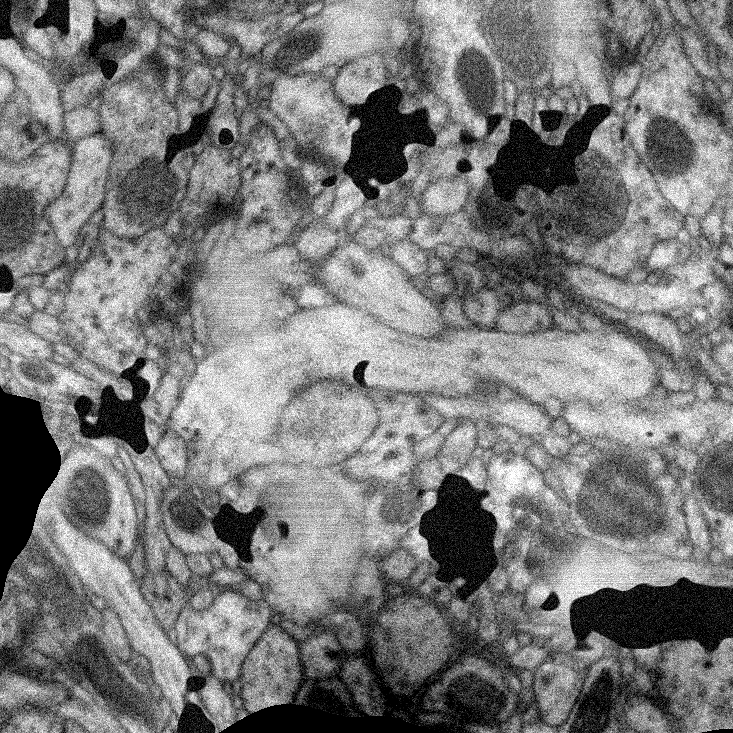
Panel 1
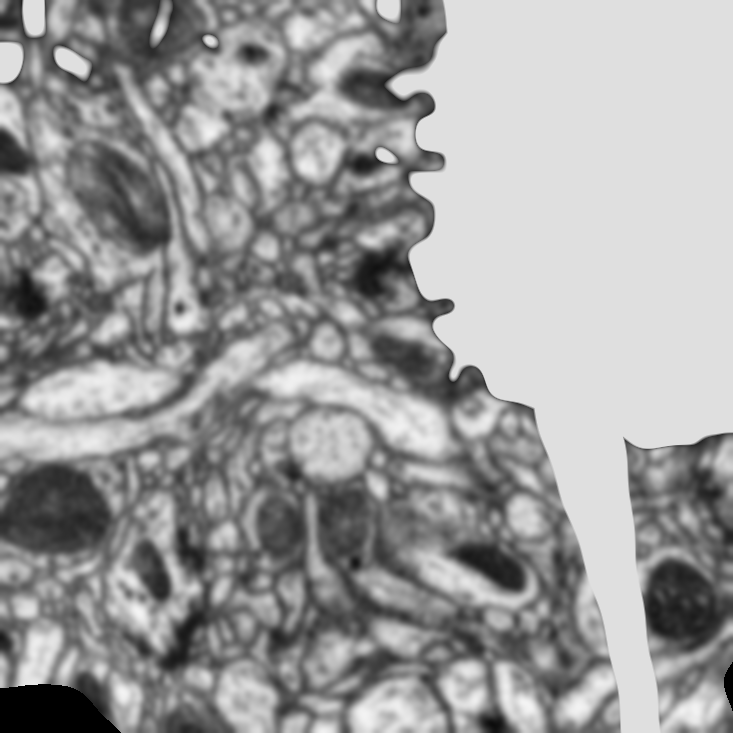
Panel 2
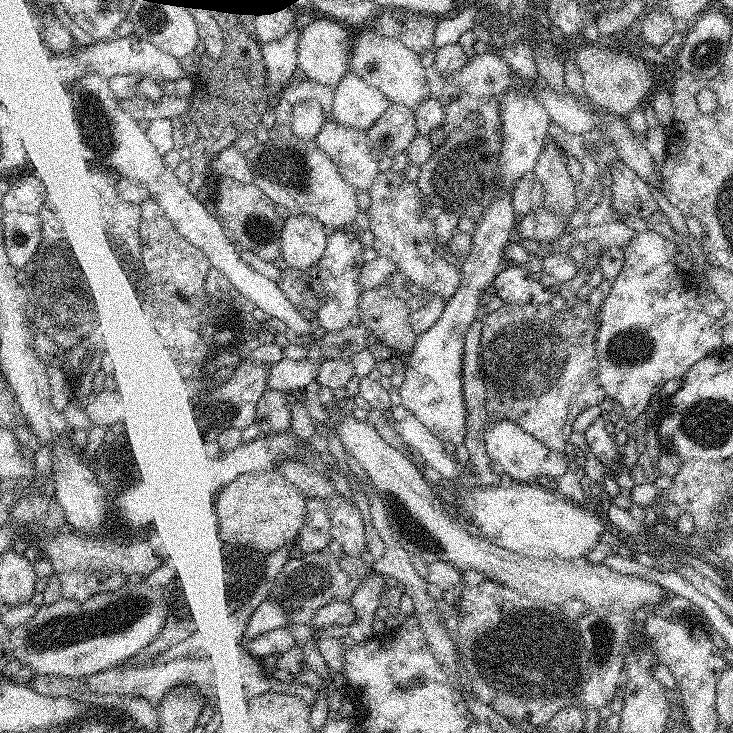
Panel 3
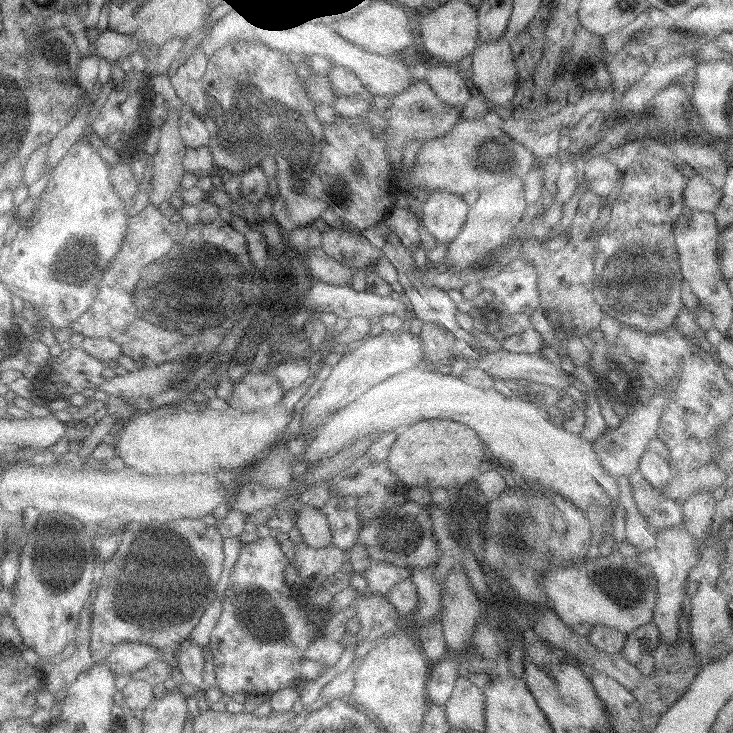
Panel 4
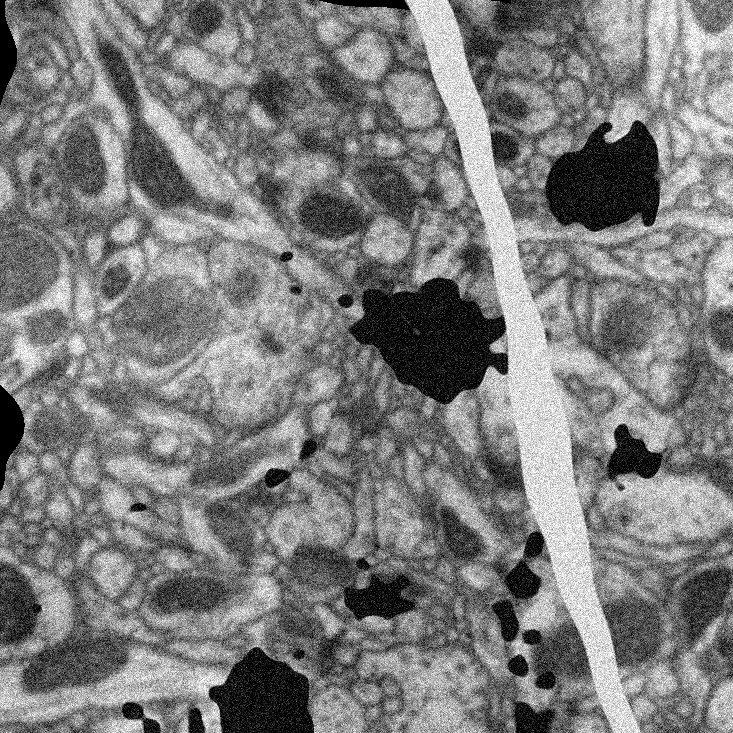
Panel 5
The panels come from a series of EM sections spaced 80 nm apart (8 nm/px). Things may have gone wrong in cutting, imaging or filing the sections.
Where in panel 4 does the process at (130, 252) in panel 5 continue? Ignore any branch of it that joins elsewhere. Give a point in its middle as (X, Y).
(696, 235)

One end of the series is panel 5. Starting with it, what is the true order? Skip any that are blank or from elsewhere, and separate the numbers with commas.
5, 3, 2, 4, 1

